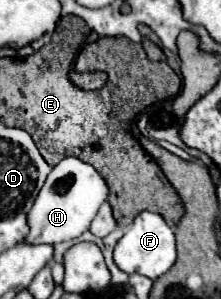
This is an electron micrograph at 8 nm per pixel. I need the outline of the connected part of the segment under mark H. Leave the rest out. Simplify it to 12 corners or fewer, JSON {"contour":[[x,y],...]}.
{"contour":[[63,158],[47,176],[23,242],[81,236],[107,184],[91,164]]}

